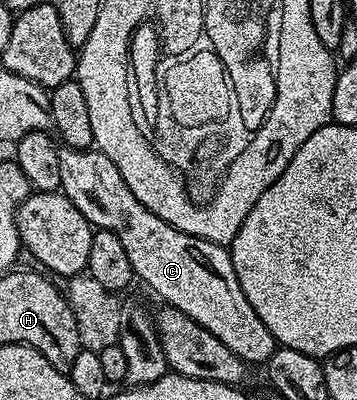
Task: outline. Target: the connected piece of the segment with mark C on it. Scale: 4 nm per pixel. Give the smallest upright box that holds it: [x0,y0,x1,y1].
[59,147,277,366]

